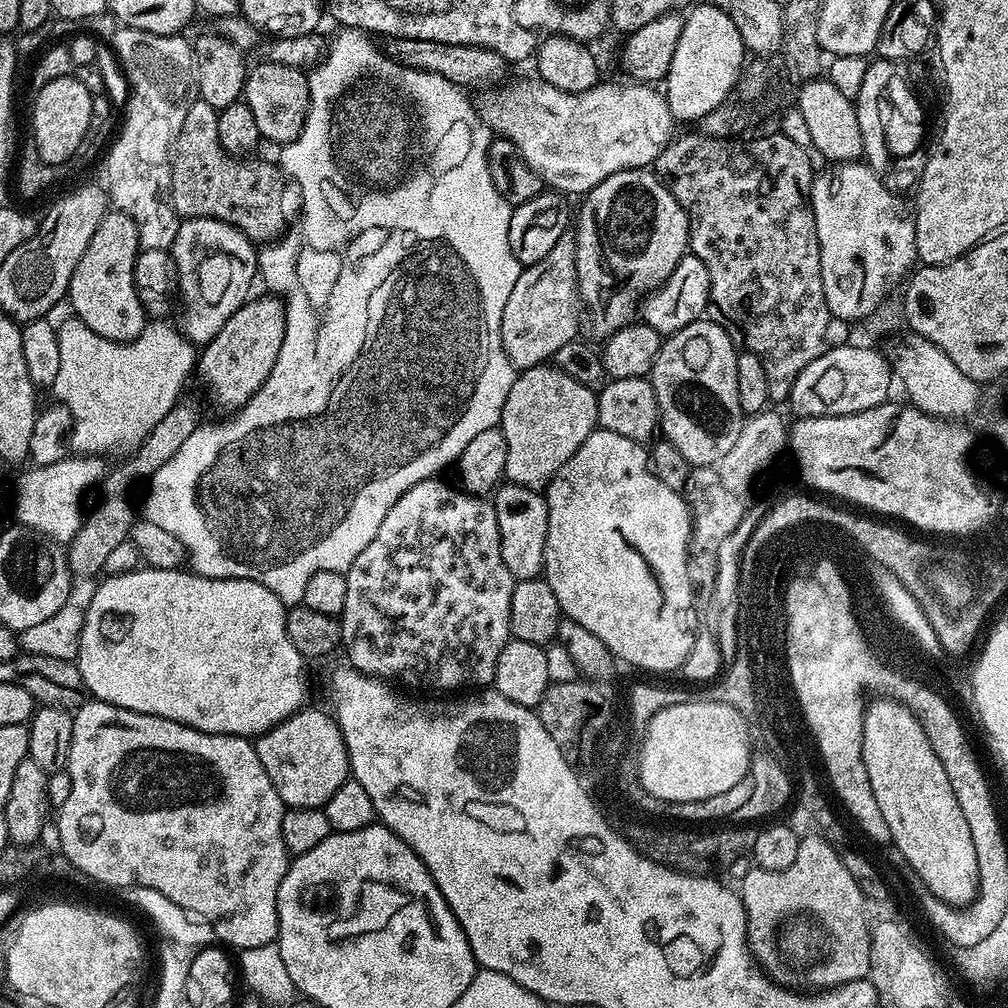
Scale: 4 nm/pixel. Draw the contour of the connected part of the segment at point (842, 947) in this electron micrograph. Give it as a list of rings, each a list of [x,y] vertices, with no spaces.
[[[805,835],[798,846],[798,858],[794,858],[794,863],[787,870],[766,870],[753,866],[750,874],[739,885],[738,892],[744,901],[744,913],[748,919],[748,946],[752,949],[753,956],[756,957],[757,964],[764,969],[769,978],[782,988],[800,990],[835,990],[841,986],[855,985],[855,980],[864,980],[870,970],[870,946],[871,936],[870,919],[864,913],[866,901],[862,890],[859,889],[858,882],[851,876],[850,870],[844,864],[844,860],[839,851],[832,848],[823,835]]]

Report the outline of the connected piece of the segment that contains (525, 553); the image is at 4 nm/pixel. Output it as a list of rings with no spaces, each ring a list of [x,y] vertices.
[[[504,482],[495,489],[494,507],[502,562],[516,580],[535,580],[544,571],[544,547],[548,537],[548,502],[537,489]]]

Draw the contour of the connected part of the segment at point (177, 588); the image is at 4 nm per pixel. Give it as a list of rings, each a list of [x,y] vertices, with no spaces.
[[[139,566],[133,569],[132,572],[118,573],[116,575],[108,574],[103,578],[105,578],[105,580],[93,590],[92,597],[88,600],[88,608],[85,607],[83,609],[84,625],[80,631],[80,642],[76,646],[76,655],[74,657],[74,663],[78,666],[78,670],[84,679],[85,689],[87,689],[95,699],[105,700],[108,704],[113,704],[119,708],[125,708],[131,712],[161,716],[167,720],[173,720],[179,724],[185,724],[191,728],[209,732],[210,734],[243,736],[245,738],[255,738],[264,732],[269,732],[275,724],[280,724],[287,716],[293,716],[298,709],[305,707],[307,700],[304,699],[308,696],[308,680],[304,677],[303,668],[304,664],[306,665],[306,660],[305,657],[298,654],[298,650],[294,650],[294,646],[290,642],[290,634],[286,634],[286,614],[288,613],[288,608],[280,601],[278,594],[274,594],[274,590],[266,590],[266,586],[262,586],[253,580],[219,580],[218,578],[210,578],[209,576],[199,576],[197,572],[181,570],[180,568],[149,568],[147,566]]]

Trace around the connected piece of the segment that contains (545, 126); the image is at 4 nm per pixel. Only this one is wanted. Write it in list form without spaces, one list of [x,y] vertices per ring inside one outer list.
[[[539,78],[516,80],[513,84],[505,83],[488,92],[484,108],[482,104],[482,115],[493,133],[510,141],[521,158],[544,179],[549,189],[560,194],[587,194],[591,188],[598,186],[598,182],[610,178],[610,174],[627,168],[648,168],[655,165],[658,154],[662,154],[665,146],[672,143],[677,131],[675,128],[678,127],[668,108],[667,99],[652,89],[655,87],[644,82],[604,83],[597,82],[594,87],[581,92],[567,92],[558,90],[558,86],[550,86],[550,82]]]

